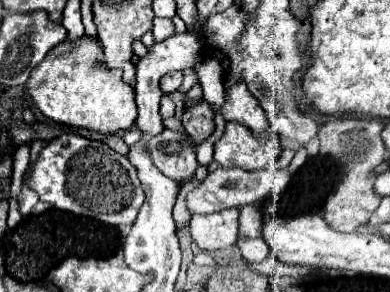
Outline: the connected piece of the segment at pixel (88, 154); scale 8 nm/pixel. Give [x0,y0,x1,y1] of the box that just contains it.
[28,135,144,233]

